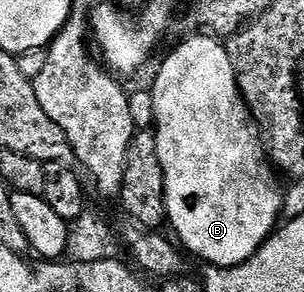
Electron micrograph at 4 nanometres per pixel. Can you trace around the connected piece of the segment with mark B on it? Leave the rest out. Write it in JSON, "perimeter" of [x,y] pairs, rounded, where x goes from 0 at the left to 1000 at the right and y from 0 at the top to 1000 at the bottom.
{"perimeter":[[[638,116],[615,130],[625,134],[592,147],[536,205],[500,295],[500,445],[539,589],[546,740],[556,771],[572,771],[586,798],[582,825],[615,860],[625,853],[691,911],[786,911],[872,836],[918,771],[934,664],[921,637],[914,651],[918,599],[882,551],[836,404],[796,318],[783,312],[783,277],[740,154],[720,134],[684,130],[674,116]]]}

